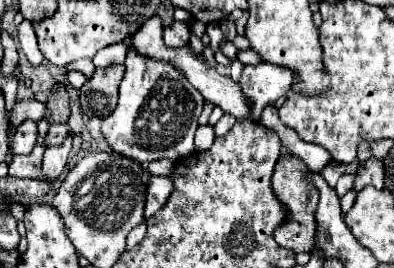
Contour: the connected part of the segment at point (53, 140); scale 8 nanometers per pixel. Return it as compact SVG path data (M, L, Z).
M52 124L48 128L48 134L44 138L44 146L58 146L64 142L64 136L68 134L68 126L66 124Z

